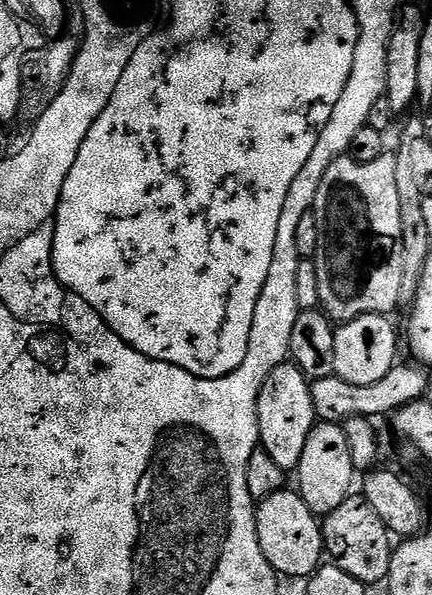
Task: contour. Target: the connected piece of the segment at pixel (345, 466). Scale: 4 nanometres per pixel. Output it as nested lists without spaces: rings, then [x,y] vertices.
[[[315,422],[312,433],[308,433],[308,441],[304,445],[304,454],[300,456],[300,465],[296,472],[298,484],[296,490],[301,495],[304,505],[312,509],[312,513],[325,517],[350,498],[356,472],[352,465],[352,457],[348,450],[348,437],[344,437],[344,429],[336,423]]]

